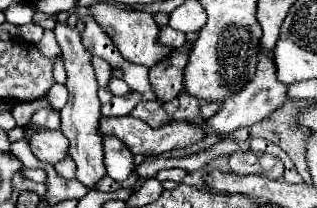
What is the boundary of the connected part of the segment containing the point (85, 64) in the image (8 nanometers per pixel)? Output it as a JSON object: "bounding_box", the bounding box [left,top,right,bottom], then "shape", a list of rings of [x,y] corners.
{"bounding_box":[53,19,105,189],"shape":[[[57,19],[53,29],[57,43],[61,47],[61,57],[65,61],[67,69],[67,89],[69,89],[69,101],[59,111],[61,113],[61,131],[69,139],[69,153],[71,159],[77,165],[77,179],[89,187],[95,189],[95,185],[105,177],[105,165],[103,165],[103,139],[97,133],[99,119],[101,119],[101,103],[97,97],[97,79],[91,65],[91,53],[81,41],[81,33],[77,27],[71,27],[67,21]]]}

